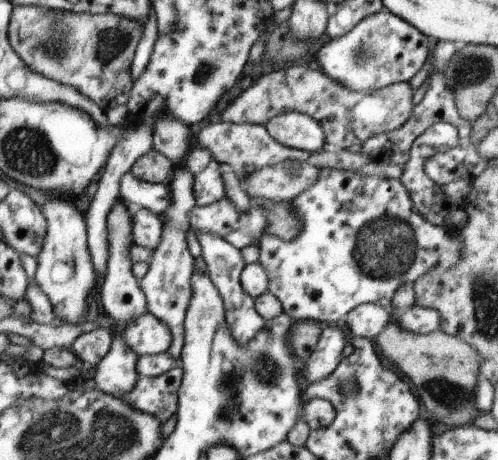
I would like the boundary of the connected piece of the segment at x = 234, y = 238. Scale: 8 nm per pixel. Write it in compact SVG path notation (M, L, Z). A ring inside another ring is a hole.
M225 197L211 206L195 205L191 210L191 227L194 230L211 232L231 241L239 250L255 245L267 233L267 209L253 201L247 212L241 212Z

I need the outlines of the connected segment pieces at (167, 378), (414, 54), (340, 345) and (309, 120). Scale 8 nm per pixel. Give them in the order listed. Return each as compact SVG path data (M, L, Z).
M179 365L155 378L140 377L126 402L139 412L157 416L163 423L178 413L179 391L184 380L184 368Z
M383 8L363 20L343 36L329 39L315 51L316 61L327 76L347 85L353 92L375 92L393 83L408 82L427 56L429 38L408 21Z
M339 326L323 327L322 339L315 352L304 360L303 380L308 385L329 378L341 361L347 346L347 336Z
M283 112L266 127L275 140L291 148L315 153L327 145L322 124L307 113Z

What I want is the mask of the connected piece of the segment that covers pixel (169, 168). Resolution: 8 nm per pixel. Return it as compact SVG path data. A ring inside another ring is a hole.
M154 148L139 158L131 172L139 180L149 183L163 183L169 186L174 175L174 164L166 154Z

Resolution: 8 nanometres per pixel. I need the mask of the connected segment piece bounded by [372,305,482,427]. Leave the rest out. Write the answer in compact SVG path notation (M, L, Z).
M390 308L390 322L372 339L381 354L405 374L415 386L420 403L437 427L469 425L477 415L473 406L473 386L481 374L482 356L466 341L439 329L429 334L411 334L398 324L394 309Z

